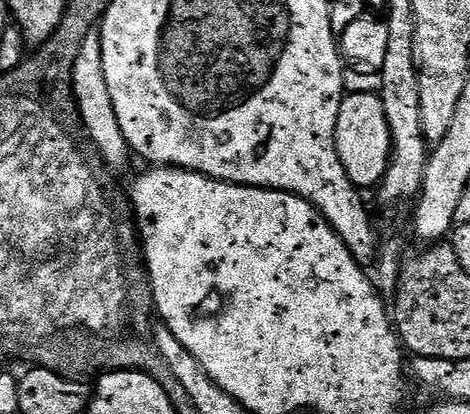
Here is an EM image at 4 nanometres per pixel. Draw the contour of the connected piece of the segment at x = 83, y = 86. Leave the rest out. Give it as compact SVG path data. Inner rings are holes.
M91 30L80 47L80 54L73 65L73 93L86 133L105 159L107 168L112 171L126 168L132 153L123 138L123 132L120 131L119 120L116 119L115 108L112 107L111 95L108 92L108 83L104 78L102 37L99 30Z

